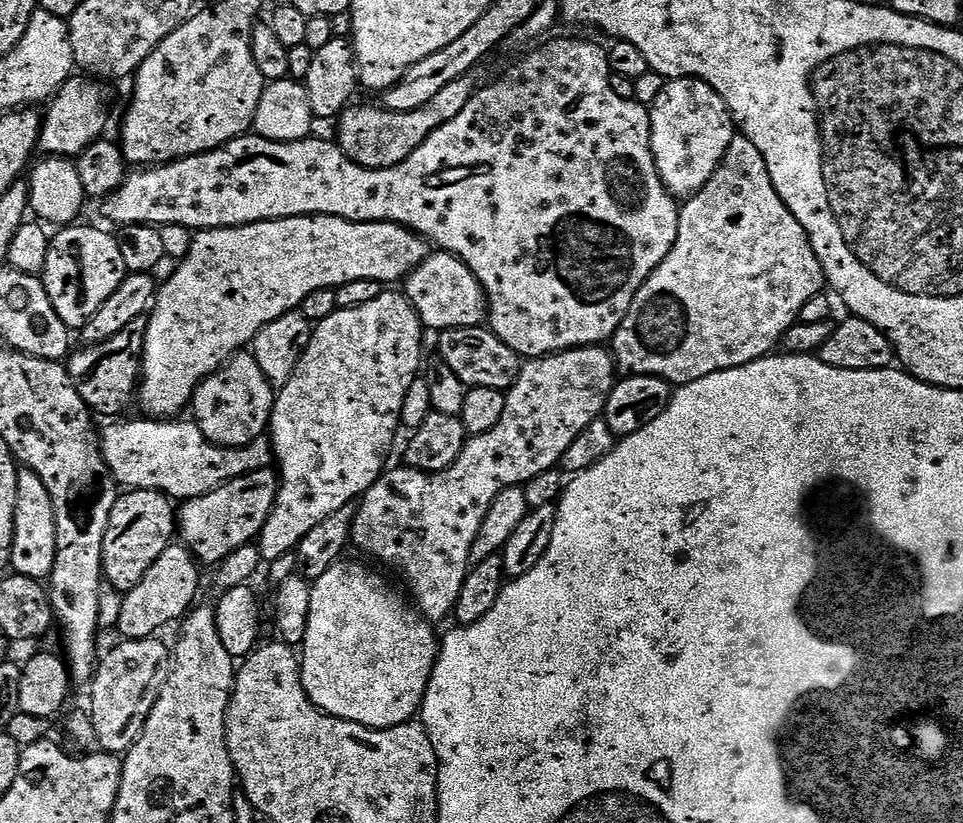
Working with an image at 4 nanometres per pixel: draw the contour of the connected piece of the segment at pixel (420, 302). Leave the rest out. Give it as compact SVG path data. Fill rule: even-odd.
M433 251L403 281L402 291L414 306L421 325L433 328L436 334L451 328L478 328L486 320L486 301L482 286L454 254Z

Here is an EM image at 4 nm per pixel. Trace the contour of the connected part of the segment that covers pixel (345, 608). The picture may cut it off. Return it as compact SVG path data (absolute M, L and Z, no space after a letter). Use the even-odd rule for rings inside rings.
M337 562L333 568L326 570L322 578L311 581L312 593L310 594L310 614L306 622L306 634L302 645L302 655L300 656L300 677L304 683L304 689L308 699L312 701L315 708L327 716L333 716L346 722L354 722L358 726L367 728L393 728L409 723L419 713L420 704L426 694L426 686L430 682L430 674L436 665L436 653L438 651L438 632L431 623L420 615L419 611L407 599L403 600L382 577L376 572L371 572L368 568L363 568L360 564L344 564Z

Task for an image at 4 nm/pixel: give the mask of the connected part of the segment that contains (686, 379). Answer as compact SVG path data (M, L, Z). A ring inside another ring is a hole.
M736 134L733 135L722 162L716 167L706 186L702 186L700 192L683 201L678 222L678 238L674 238L674 246L668 251L666 258L662 258L662 262L650 274L650 278L646 278L638 294L634 294L634 302L630 302L626 318L622 318L618 330L611 338L612 359L621 373L630 376L657 376L673 386L689 384L698 378L706 378L706 374L737 368L769 355L779 345L786 330L798 323L802 306L806 306L810 298L821 295L825 288L824 271L810 246L806 230L802 230L798 218L794 218L794 214L790 214L790 210L782 202L770 178L770 170L766 170L766 162L762 154L758 154L758 146L754 146L754 142L750 142L746 137Z

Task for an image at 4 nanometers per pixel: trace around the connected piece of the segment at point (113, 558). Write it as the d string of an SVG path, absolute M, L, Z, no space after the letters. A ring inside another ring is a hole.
M131 489L117 497L106 538L102 546L103 579L115 591L126 594L146 578L146 570L158 562L162 550L173 543L178 532L176 510L171 499L163 492L152 489Z

